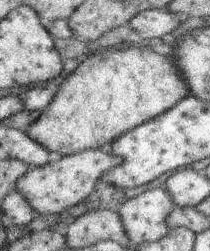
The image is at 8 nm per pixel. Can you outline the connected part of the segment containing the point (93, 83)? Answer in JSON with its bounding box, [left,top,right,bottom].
[26,43,189,156]

